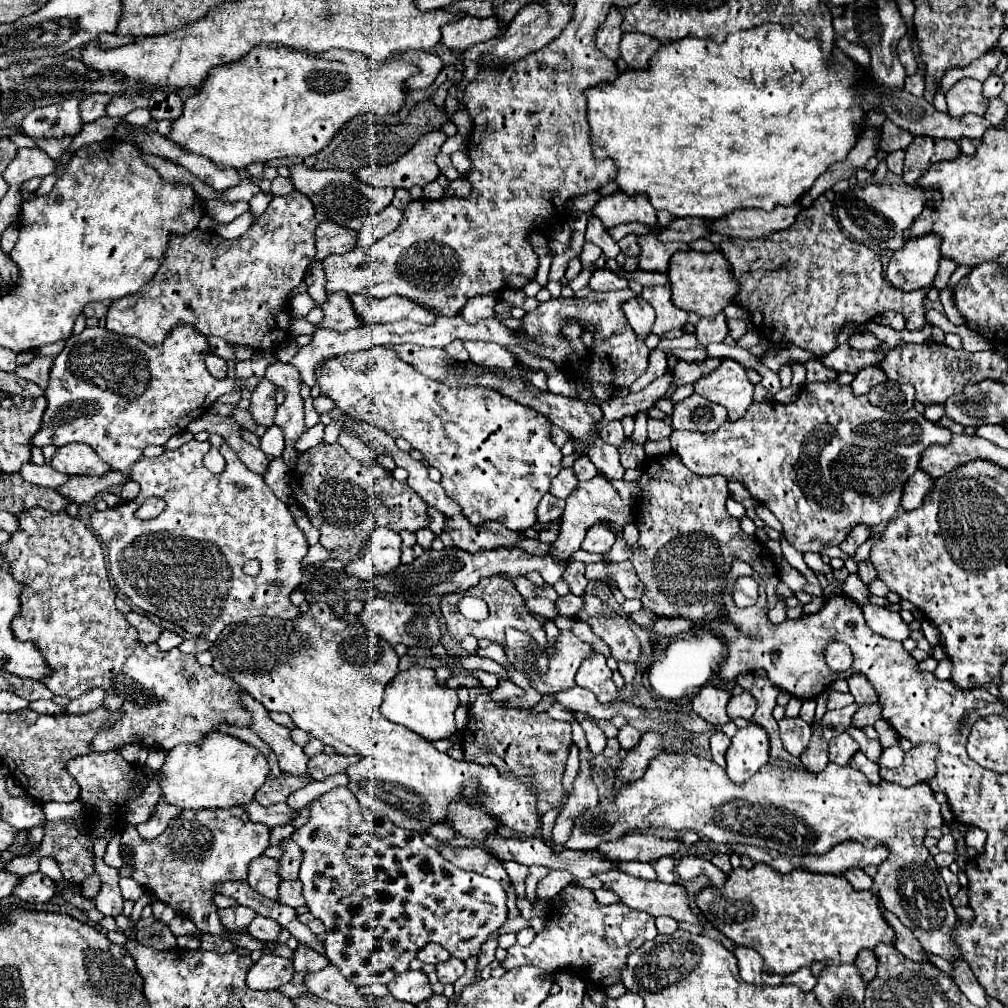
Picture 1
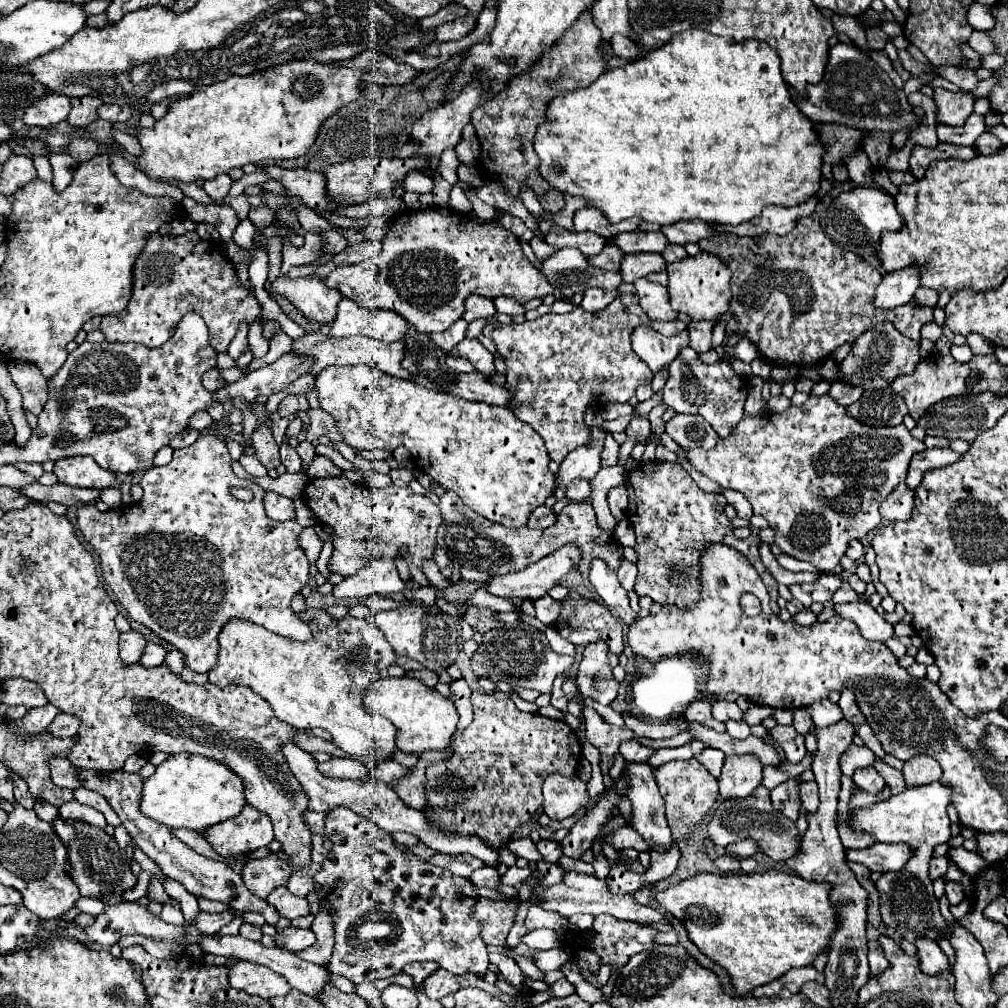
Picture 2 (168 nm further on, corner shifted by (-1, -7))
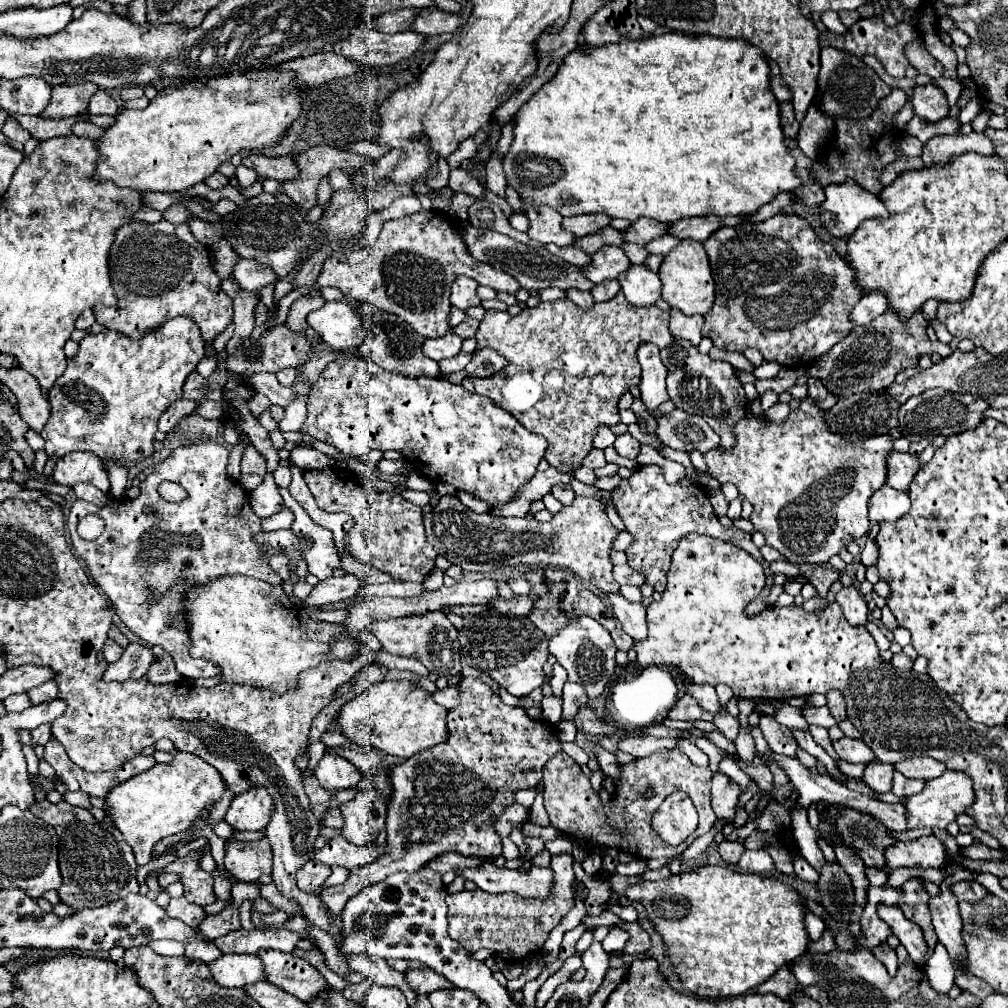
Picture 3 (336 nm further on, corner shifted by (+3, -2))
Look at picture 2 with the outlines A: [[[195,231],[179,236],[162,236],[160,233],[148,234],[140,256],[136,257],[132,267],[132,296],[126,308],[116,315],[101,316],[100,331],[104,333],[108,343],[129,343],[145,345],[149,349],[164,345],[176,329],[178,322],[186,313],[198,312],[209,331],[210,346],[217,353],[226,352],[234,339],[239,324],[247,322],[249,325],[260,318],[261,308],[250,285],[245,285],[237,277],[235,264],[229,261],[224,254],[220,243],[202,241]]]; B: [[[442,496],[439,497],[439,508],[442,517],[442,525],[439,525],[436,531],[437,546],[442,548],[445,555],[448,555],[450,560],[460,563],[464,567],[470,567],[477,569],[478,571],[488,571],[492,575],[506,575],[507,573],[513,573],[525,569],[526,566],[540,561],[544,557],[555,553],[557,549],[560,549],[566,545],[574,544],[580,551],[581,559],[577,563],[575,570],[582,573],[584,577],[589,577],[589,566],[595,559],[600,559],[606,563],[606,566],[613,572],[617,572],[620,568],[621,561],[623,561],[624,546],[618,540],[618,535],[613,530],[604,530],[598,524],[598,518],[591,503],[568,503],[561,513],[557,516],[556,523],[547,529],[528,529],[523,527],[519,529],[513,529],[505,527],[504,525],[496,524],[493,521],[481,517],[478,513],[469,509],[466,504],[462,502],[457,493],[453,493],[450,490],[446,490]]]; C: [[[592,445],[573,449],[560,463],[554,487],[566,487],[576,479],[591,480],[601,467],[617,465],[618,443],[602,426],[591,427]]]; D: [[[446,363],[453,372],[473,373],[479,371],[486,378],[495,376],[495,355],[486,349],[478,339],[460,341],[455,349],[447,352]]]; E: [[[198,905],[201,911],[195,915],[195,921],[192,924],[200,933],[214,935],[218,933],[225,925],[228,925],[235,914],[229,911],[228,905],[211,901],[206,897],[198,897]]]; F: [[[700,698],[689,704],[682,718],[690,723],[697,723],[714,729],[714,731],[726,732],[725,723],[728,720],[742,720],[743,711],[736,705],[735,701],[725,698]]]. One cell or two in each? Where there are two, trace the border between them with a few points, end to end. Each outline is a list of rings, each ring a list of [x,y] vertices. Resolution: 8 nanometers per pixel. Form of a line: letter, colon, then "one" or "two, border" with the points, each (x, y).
A: one
B: one
C: two, border (608, 433), (604, 437), (602, 450), (599, 454), (601, 466)
D: two, border (447, 356), (462, 357), (476, 370)
E: two, border (228, 910), (219, 912), (201, 911)
F: two, border (712, 699), (710, 702), (710, 712), (724, 724)

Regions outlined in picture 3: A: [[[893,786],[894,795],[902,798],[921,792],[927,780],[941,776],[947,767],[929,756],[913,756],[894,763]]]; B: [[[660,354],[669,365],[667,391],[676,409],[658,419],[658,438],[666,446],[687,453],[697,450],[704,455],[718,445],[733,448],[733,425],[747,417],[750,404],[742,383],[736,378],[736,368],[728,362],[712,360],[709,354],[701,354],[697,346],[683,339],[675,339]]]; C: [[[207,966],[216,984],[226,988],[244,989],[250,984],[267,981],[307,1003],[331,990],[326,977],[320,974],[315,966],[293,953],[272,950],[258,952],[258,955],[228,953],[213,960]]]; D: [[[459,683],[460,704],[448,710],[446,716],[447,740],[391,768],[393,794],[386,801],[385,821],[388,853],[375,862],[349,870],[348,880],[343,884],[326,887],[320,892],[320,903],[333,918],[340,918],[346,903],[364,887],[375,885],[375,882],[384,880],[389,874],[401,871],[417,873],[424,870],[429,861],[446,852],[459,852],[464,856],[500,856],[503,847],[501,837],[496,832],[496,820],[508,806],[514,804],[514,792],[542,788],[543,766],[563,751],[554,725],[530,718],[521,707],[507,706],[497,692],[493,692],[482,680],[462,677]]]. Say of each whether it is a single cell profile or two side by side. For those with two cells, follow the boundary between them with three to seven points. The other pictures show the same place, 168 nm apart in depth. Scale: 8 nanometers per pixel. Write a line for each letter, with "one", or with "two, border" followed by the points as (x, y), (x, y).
A: two, border (894, 771), (899, 771), (907, 777), (926, 780)
B: two, border (676, 409), (683, 409), (687, 413), (699, 415), (719, 437), (720, 444)
C: two, border (258, 955), (263, 963), (266, 980)
D: one

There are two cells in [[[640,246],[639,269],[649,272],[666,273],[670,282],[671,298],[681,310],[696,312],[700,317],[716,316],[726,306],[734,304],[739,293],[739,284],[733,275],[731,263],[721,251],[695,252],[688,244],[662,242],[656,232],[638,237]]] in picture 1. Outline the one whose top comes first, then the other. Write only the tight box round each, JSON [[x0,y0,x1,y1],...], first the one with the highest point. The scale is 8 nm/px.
[[638,232,691,273],[666,251,740,317]]

